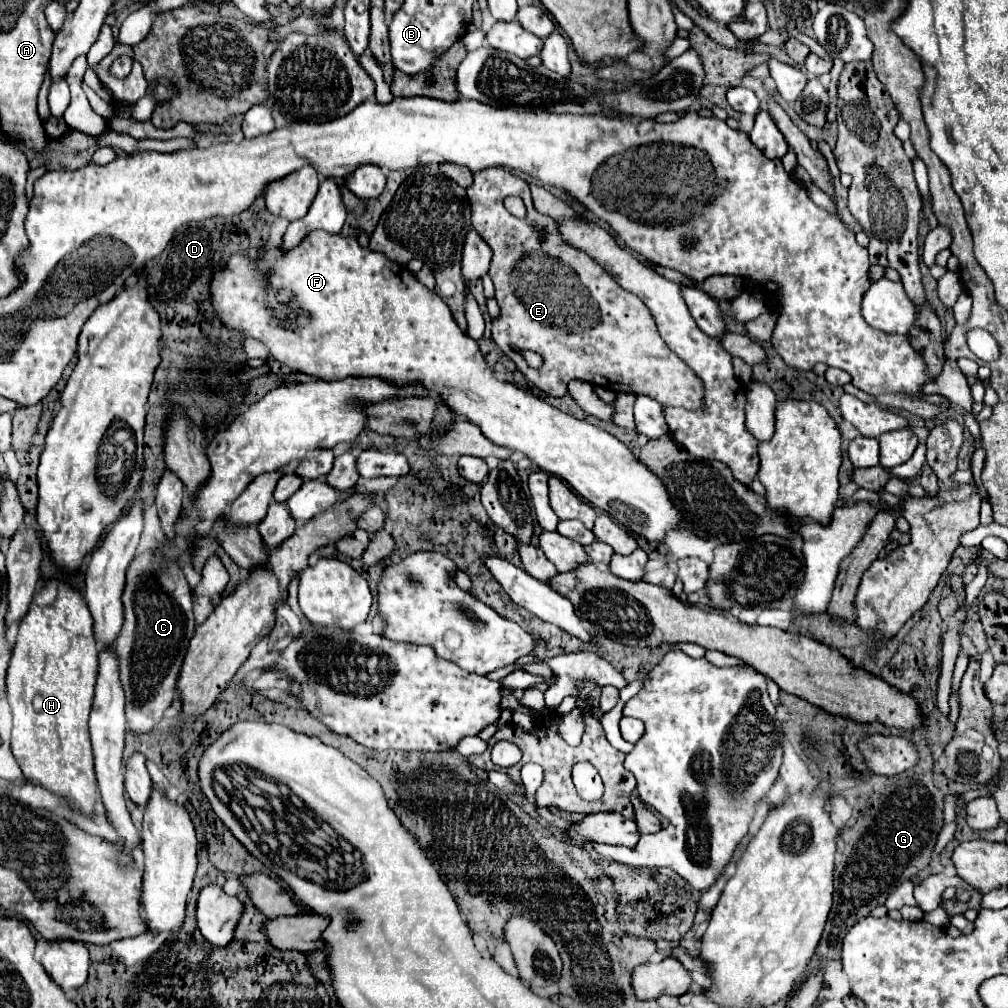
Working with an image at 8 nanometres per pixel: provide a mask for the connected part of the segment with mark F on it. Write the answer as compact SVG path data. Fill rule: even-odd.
M312 230L292 250L282 250L278 246L262 252L262 258L250 258L246 252L238 252L226 262L226 268L214 270L208 290L214 314L222 326L232 332L240 332L244 338L254 338L266 344L272 358L290 370L328 382L348 376L384 378L386 382L394 382L398 388L408 388L418 382L428 394L436 394L436 398L442 400L456 416L476 424L488 440L498 446L518 450L538 464L540 470L560 476L584 500L604 510L612 520L616 518L616 522L630 532L644 536L648 542L662 542L666 528L680 526L680 516L676 514L664 484L648 468L644 468L620 440L584 420L560 412L514 384L496 380L480 352L478 342L458 328L448 304L442 302L434 290L420 284L406 266L392 262L382 252L362 248L356 238ZM266 268L276 270L274 276L270 276L270 290ZM284 304L290 310L302 310L302 314L294 318L294 324L290 320L284 322Z

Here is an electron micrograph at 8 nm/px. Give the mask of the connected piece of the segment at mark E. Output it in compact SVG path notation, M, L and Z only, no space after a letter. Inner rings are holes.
M492 166L474 174L474 182L466 188L466 194L472 208L472 228L494 252L488 274L496 288L500 318L492 322L492 340L510 360L514 360L518 370L528 380L554 398L562 398L566 394L566 384L572 378L580 378L614 392L650 396L662 406L682 406L694 412L704 408L704 384L694 374L694 370L688 368L686 362L660 338L648 306L644 306L636 294L618 286L604 268L588 258L588 254L562 242L556 230L556 222L550 216L542 216L534 210L530 188L524 178L506 170L504 166ZM512 194L524 200L526 218L516 218L504 208L504 198ZM522 350L538 352L544 358L544 366L540 370L532 370L524 362Z

